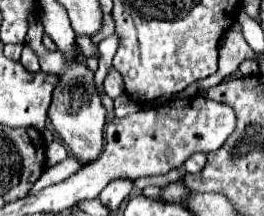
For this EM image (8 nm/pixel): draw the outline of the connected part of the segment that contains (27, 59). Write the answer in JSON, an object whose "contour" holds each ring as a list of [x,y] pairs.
{"contour":[[[25,45],[25,49],[23,49],[23,55],[21,55],[21,65],[25,67],[25,69],[29,69],[31,73],[33,71],[39,71],[39,59],[31,53],[31,49]]]}

